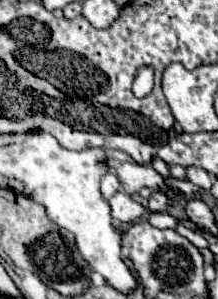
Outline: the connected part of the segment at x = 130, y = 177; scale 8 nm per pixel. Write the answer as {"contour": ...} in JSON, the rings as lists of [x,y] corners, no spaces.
{"contour":[[[108,159],[108,167],[116,169],[116,175],[122,183],[124,191],[130,193],[130,195],[138,193],[142,187],[148,187],[148,189],[164,193],[172,201],[180,201],[184,197],[178,189],[168,187],[166,179],[158,171],[154,171],[152,165],[138,165],[134,161],[120,163],[120,161],[114,161],[114,159]]]}

